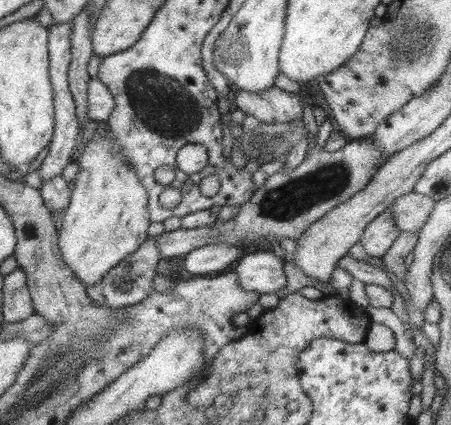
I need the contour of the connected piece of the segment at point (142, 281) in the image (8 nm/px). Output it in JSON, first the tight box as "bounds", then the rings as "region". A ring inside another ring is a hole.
{"bounds":[85,236,160,309],"region":[[[147,236],[147,239],[133,253],[123,257],[115,267],[111,267],[109,271],[106,271],[105,275],[95,285],[89,285],[85,288],[87,297],[99,307],[109,307],[110,309],[120,309],[143,301],[154,291],[152,280],[156,274],[159,258],[160,251],[156,246],[156,237]]]}

